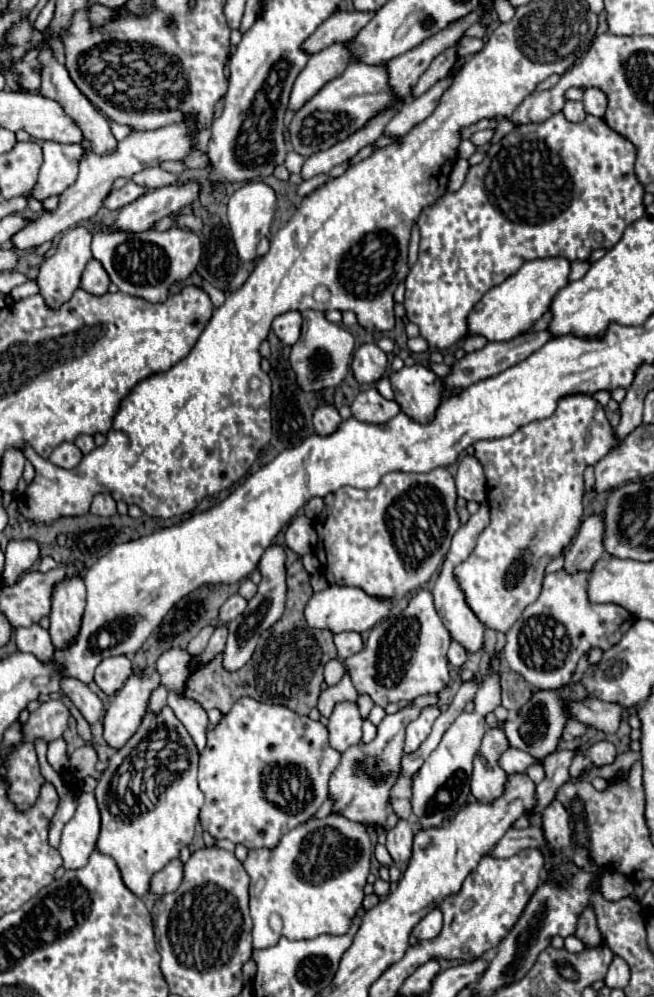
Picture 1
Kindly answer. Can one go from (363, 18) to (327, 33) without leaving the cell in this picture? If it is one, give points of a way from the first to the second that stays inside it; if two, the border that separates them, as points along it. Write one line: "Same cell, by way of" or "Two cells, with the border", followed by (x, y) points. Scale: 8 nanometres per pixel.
Same cell, by way of (350, 19)

